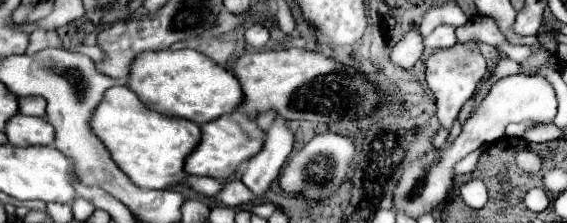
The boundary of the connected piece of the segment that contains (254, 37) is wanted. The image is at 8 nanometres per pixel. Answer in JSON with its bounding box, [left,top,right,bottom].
[246,23,268,49]

